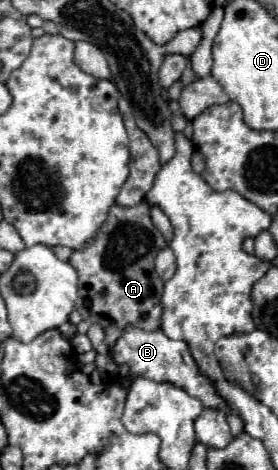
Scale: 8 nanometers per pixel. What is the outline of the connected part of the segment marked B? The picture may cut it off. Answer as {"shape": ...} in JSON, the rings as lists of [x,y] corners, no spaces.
{"shape":[[[93,324],[89,328],[87,336],[91,338],[91,344],[93,344],[93,348],[99,354],[103,354],[103,356],[111,354],[117,364],[127,364],[131,368],[133,376],[145,376],[149,380],[171,382],[171,384],[177,384],[179,388],[185,388],[191,396],[199,398],[203,402],[203,406],[225,410],[227,416],[229,416],[229,426],[231,426],[233,436],[237,436],[237,434],[243,432],[243,420],[239,416],[231,414],[229,406],[215,394],[213,386],[209,384],[209,380],[199,374],[199,368],[197,368],[197,364],[195,364],[195,360],[193,360],[193,356],[191,356],[191,352],[189,352],[189,348],[187,348],[185,342],[169,340],[161,330],[157,330],[157,332],[145,332],[141,328],[133,328],[131,324],[129,324],[129,328],[125,328],[125,332],[117,338],[117,342],[111,348],[105,344],[105,332],[103,332],[103,328],[99,324]]]}

